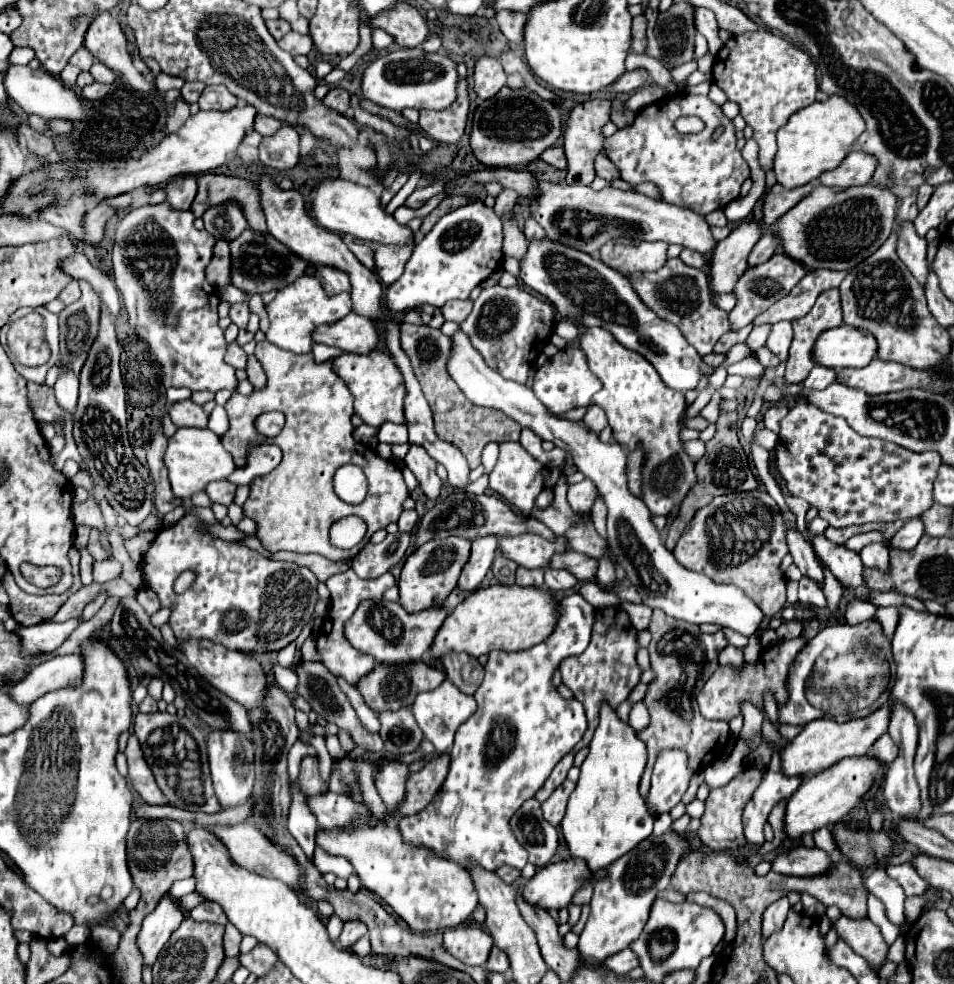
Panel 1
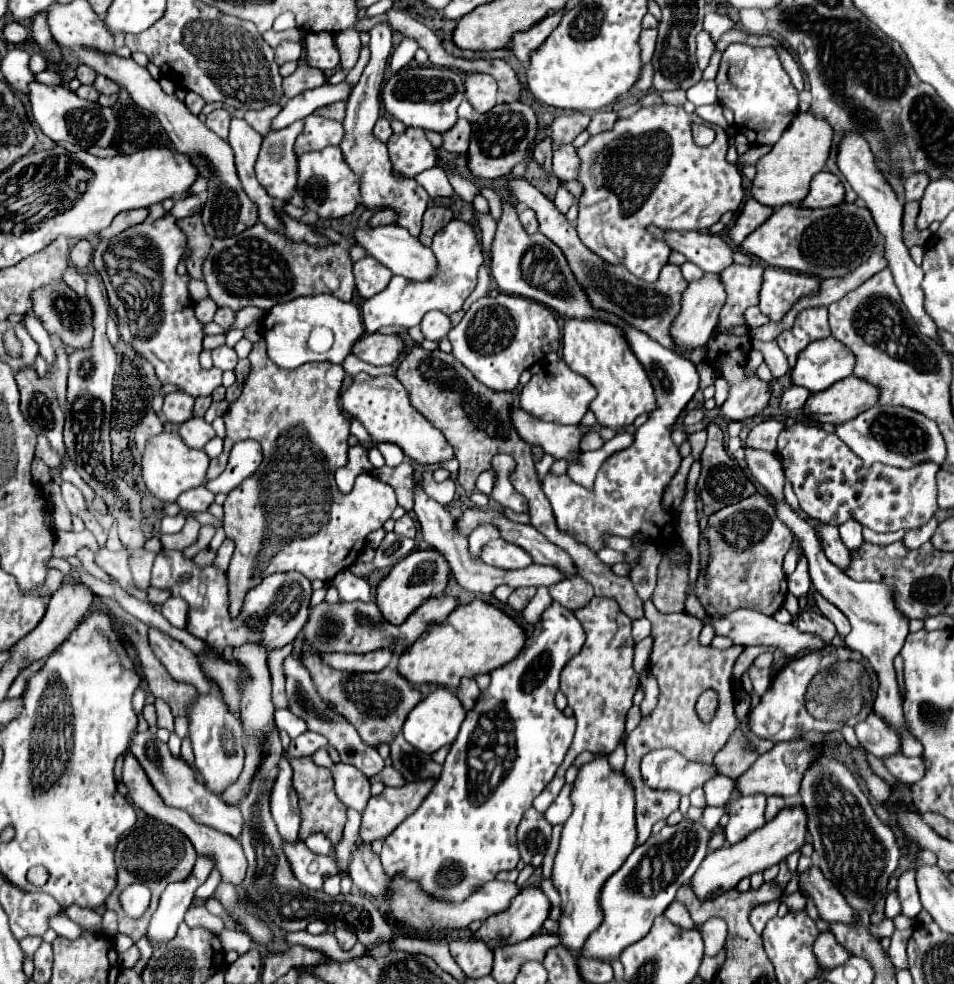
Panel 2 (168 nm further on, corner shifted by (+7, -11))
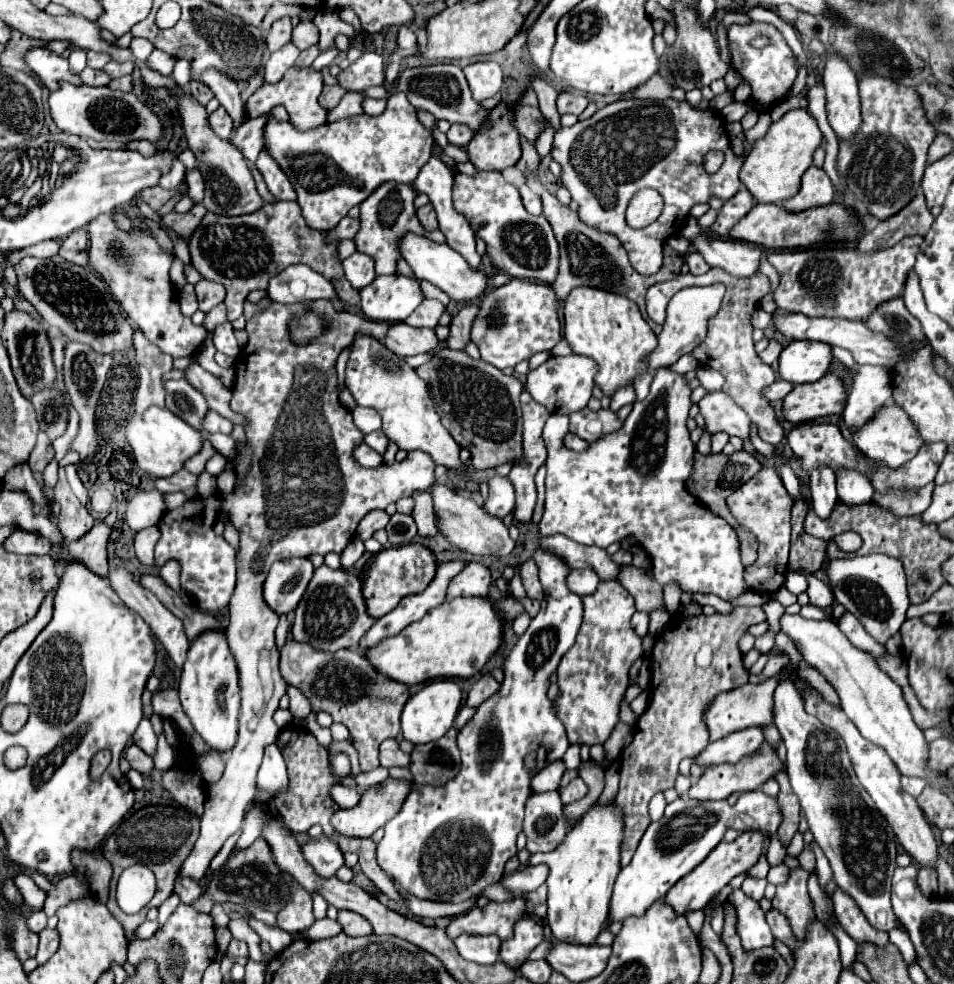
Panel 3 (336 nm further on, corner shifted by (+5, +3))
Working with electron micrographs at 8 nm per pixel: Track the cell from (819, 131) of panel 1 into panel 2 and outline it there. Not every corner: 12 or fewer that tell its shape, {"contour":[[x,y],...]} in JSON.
{"contour":[[798,114],[758,160],[752,196],[800,204],[826,166],[834,130]]}

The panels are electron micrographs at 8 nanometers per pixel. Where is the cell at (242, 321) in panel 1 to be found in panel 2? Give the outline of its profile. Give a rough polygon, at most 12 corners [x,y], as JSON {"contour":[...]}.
{"contour":[[218,308],[214,322],[224,330],[234,324],[234,312]]}

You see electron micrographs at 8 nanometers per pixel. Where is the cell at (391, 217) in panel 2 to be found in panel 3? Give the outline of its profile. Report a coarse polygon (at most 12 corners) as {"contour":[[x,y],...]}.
{"contour":[[344,216],[340,224],[328,230],[328,242],[354,238],[360,224]]}

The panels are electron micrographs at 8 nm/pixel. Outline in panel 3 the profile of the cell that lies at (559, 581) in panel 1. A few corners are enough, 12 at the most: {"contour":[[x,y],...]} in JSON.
{"contour":[[572,570],[568,588],[586,596],[598,586],[594,570]]}

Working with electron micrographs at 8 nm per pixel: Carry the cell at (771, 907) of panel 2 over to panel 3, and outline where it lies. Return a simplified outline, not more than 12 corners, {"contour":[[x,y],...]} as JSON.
{"contour":[[746,876],[742,890],[760,900],[764,896],[766,880]]}

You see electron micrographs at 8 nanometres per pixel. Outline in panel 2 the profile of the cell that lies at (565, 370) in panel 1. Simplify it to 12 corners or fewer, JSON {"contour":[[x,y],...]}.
{"contour":[[564,360],[522,388],[520,408],[580,424],[596,388]]}

